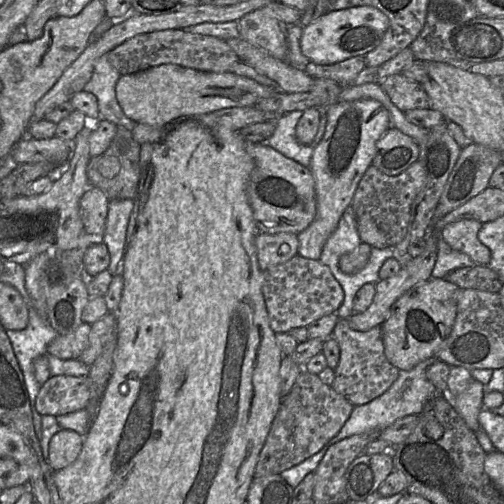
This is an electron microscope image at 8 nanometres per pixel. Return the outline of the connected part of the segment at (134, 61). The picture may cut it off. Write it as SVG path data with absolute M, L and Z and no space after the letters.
M167 29L136 35L107 53L109 63L120 75L134 74L162 64L177 64L204 72L230 72L239 57L225 40L209 35Z

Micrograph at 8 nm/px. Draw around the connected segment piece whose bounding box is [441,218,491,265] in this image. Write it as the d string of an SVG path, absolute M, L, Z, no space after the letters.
M460 219L445 225L441 237L452 249L467 254L474 264L488 265L491 252L478 239L481 226L482 223L475 219Z

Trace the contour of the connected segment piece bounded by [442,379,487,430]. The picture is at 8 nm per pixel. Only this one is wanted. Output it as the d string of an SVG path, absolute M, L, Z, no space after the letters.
M472 379L468 388L458 396L450 397L447 390L443 391L442 394L469 429L479 430L478 415L483 409L483 396L486 390L483 383Z

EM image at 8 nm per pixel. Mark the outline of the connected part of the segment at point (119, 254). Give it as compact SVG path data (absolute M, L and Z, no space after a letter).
M133 199L109 200L102 242L108 247L110 261L107 270L112 276L121 274L126 248L126 231L133 207Z

